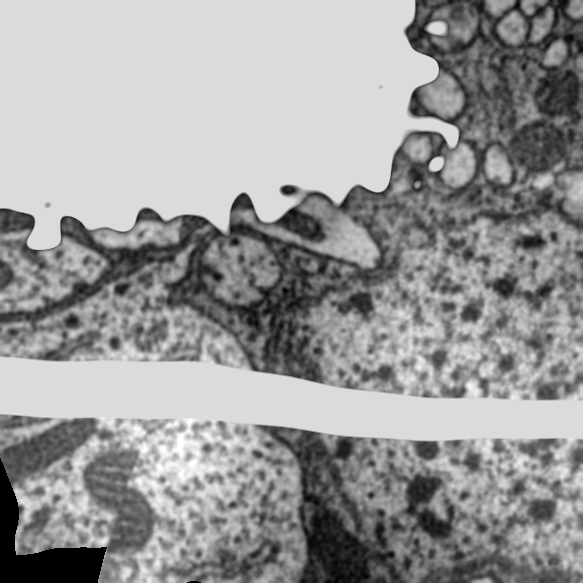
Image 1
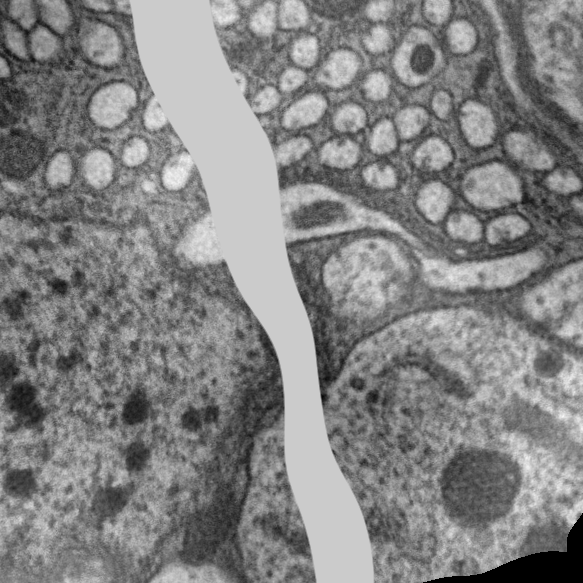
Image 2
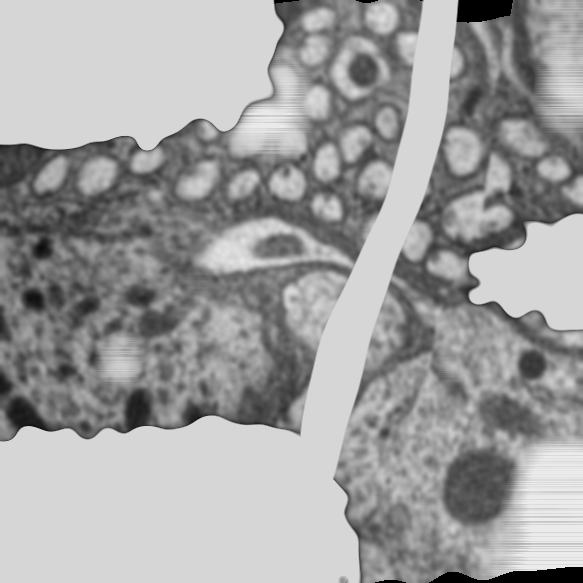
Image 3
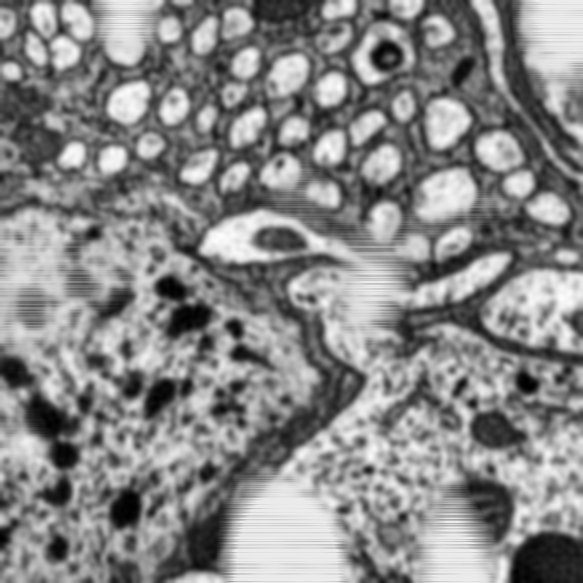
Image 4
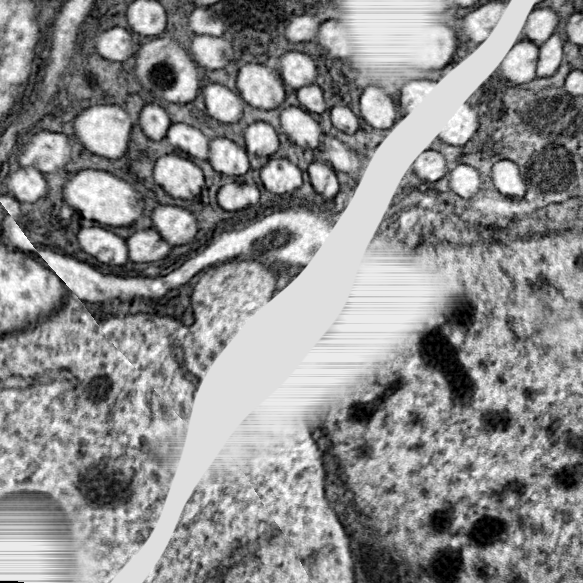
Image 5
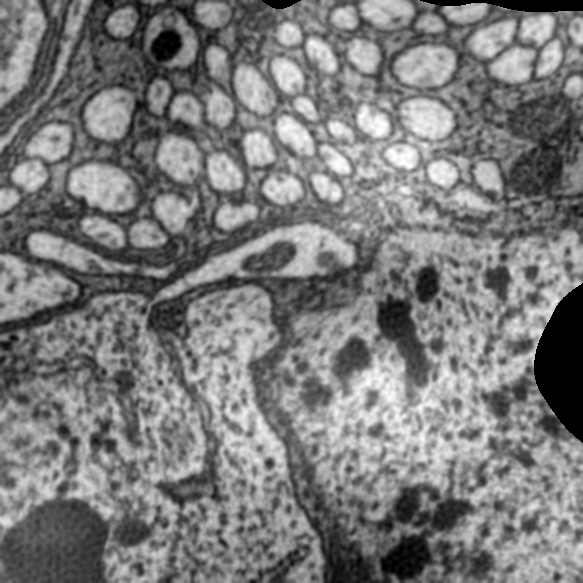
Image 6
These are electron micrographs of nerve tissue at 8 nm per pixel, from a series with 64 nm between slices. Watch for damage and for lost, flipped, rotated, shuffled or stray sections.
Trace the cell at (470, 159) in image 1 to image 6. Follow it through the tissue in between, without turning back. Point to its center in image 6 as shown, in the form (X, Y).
(441, 173)

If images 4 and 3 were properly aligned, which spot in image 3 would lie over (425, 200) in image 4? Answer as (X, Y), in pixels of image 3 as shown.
(457, 220)

